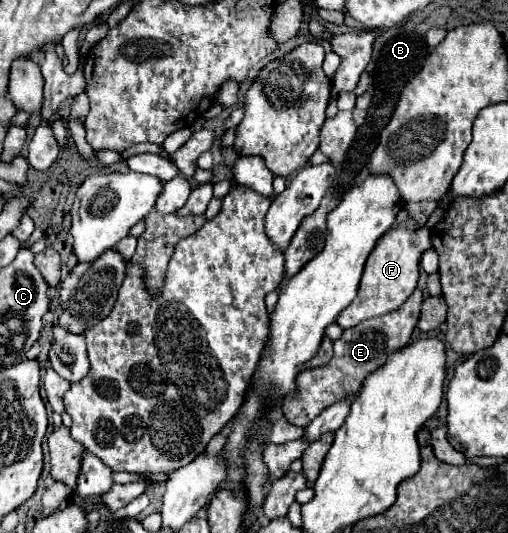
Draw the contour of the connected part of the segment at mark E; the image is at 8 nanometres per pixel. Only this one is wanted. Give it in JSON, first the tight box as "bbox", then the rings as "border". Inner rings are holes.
{"bbox":[282,289,424,427],"border":[[[416,289],[412,293],[412,297],[408,297],[408,301],[404,301],[404,305],[400,309],[396,309],[384,317],[374,317],[374,319],[362,321],[360,325],[356,325],[352,329],[346,329],[342,333],[342,339],[334,341],[334,357],[326,367],[304,369],[300,373],[300,377],[296,379],[298,389],[300,389],[300,397],[292,397],[292,401],[284,401],[284,405],[282,405],[284,417],[294,425],[306,427],[326,407],[340,401],[344,395],[360,391],[364,379],[370,373],[378,371],[394,351],[400,351],[402,347],[408,345],[410,335],[412,335],[412,331],[418,323],[418,317],[420,317],[422,301],[424,301],[422,291]]]}

